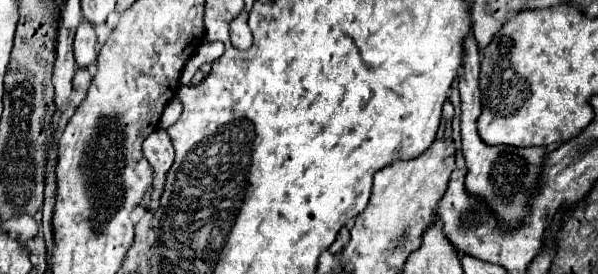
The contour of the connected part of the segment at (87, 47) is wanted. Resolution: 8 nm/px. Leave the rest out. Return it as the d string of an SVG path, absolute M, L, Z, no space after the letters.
M82 19L76 31L74 57L78 67L88 67L96 63L96 33L94 33L94 27L86 19Z

